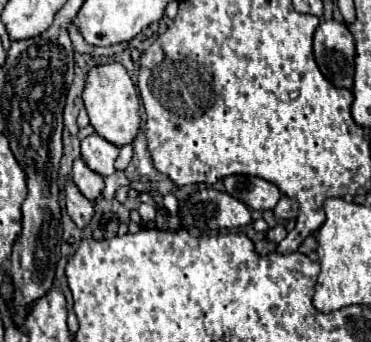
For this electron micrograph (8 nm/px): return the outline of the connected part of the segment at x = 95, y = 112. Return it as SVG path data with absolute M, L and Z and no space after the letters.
M114 62L114 64L92 68L88 74L88 84L84 88L82 100L86 104L90 124L94 126L96 134L106 138L114 146L124 146L124 144L134 142L140 130L140 98L138 98L136 86L132 84L122 64Z

